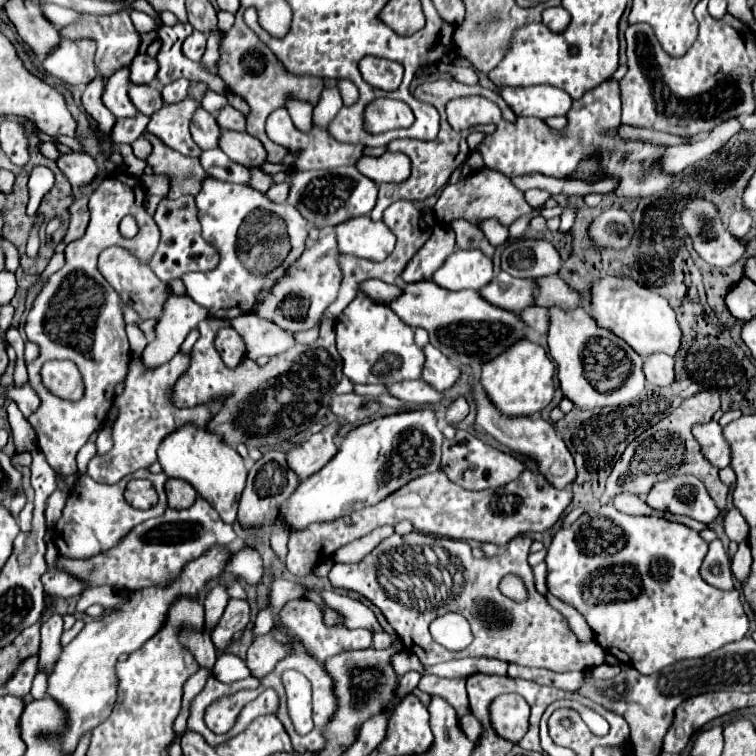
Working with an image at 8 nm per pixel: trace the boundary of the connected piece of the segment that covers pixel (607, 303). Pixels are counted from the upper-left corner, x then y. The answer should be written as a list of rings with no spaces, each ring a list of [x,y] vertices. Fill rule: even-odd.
[[[628,277],[594,279],[590,287],[590,317],[604,329],[610,329],[614,335],[624,339],[642,357],[648,357],[658,351],[676,355],[678,351],[682,333],[676,321],[676,313],[662,295],[652,293],[650,289],[638,285],[634,279]]]

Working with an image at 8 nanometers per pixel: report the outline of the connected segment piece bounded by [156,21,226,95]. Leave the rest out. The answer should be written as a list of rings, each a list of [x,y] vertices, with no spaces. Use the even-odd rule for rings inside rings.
[[[176,23],[172,27],[160,27],[158,37],[162,41],[162,47],[156,55],[158,61],[158,73],[156,73],[156,83],[160,87],[176,81],[176,79],[194,79],[194,81],[204,81],[212,91],[216,93],[226,93],[226,83],[218,75],[206,73],[200,63],[192,63],[182,55],[182,41],[192,33],[190,23]]]

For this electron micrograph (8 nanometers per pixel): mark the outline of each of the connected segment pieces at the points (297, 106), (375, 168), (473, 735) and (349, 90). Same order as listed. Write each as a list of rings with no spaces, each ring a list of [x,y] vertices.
[[[286,97],[286,109],[298,129],[306,131],[312,127],[312,105],[308,101],[296,101],[294,97]]]
[[[386,151],[382,157],[364,155],[356,163],[356,169],[378,185],[388,181],[400,183],[410,175],[410,159],[404,153],[392,153],[392,151]]]
[[[468,713],[468,715],[464,715],[462,719],[458,719],[458,723],[460,723],[462,731],[466,733],[466,737],[476,743],[478,737],[480,737],[480,731],[482,731],[482,725],[478,723],[478,719],[476,719],[472,713]]]
[[[338,81],[336,87],[340,89],[340,95],[342,95],[344,105],[356,103],[356,99],[358,99],[358,89],[356,89],[356,85],[354,85],[352,81]]]

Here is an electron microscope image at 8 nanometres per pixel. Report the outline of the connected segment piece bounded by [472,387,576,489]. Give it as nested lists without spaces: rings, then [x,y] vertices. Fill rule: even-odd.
[[[480,387],[472,389],[472,399],[474,399],[476,411],[478,411],[476,413],[476,425],[480,429],[484,429],[486,433],[490,433],[498,443],[536,459],[540,463],[540,473],[544,473],[544,477],[548,477],[548,481],[554,487],[562,489],[570,481],[576,479],[574,459],[572,459],[570,451],[566,449],[562,437],[552,429],[552,425],[548,421],[544,421],[540,415],[534,415],[534,417],[504,417],[496,407],[492,407],[492,401],[488,401],[488,395]]]

